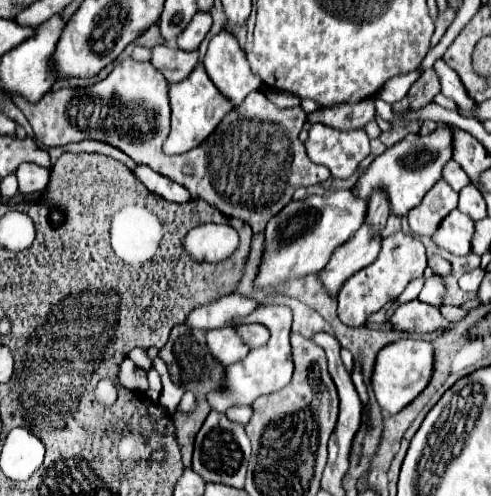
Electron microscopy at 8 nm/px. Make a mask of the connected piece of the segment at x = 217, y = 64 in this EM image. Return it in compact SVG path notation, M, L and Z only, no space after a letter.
M226 29L210 39L202 63L212 83L234 103L234 107L238 107L250 91L264 89L262 79L250 71L246 53L240 49L236 37Z

